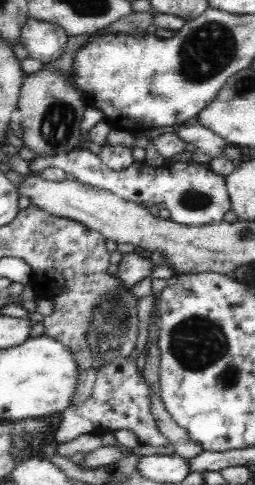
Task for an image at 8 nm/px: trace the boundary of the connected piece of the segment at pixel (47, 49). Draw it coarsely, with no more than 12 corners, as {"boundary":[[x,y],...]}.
{"boundary":[[29,17],[20,43],[43,64],[59,60],[69,36],[55,23]]}

